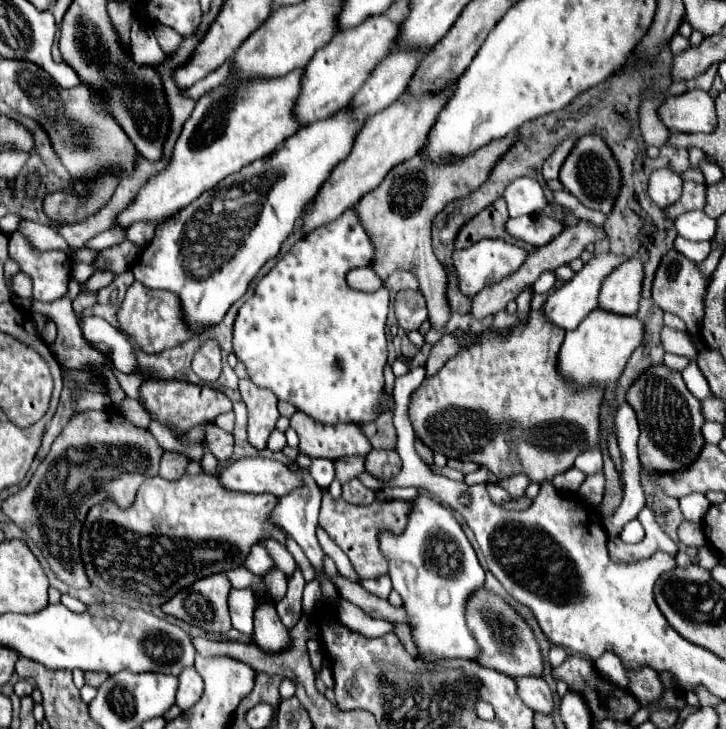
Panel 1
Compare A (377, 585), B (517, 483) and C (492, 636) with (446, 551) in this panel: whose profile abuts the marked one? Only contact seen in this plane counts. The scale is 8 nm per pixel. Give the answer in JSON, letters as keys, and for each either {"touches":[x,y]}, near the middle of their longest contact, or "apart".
{"A":{"touches":[390,580]},"B":"apart","C":{"touches":[468,626]}}

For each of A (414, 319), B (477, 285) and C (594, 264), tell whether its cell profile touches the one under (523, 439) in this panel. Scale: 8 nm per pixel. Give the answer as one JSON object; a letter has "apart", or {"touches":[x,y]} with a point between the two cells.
{"A":"apart","B":"apart","C":{"touches":[550,322]}}

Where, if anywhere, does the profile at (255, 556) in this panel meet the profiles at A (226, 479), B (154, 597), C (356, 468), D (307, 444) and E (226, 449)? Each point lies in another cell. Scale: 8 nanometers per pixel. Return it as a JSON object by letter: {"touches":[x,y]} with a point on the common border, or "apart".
{"A":"apart","B":{"touches":[249,551]},"C":"apart","D":"apart","E":"apart"}

